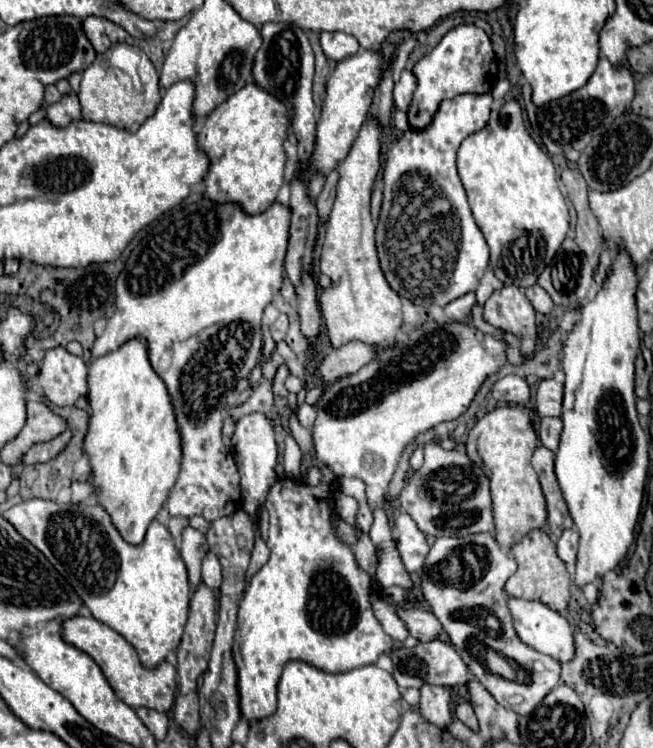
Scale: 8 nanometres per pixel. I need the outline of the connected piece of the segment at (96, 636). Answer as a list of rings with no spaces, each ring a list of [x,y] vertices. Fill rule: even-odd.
[[[77,614],[73,618],[63,620],[61,636],[65,642],[69,642],[77,650],[89,654],[97,662],[97,666],[105,674],[107,682],[115,690],[117,698],[121,698],[127,706],[131,706],[131,708],[145,706],[145,708],[153,708],[157,712],[167,712],[173,706],[175,690],[177,690],[177,680],[175,680],[177,670],[169,662],[163,662],[161,666],[157,666],[153,670],[143,668],[137,658],[135,648],[121,634],[111,630],[107,624],[95,620],[93,616]]]

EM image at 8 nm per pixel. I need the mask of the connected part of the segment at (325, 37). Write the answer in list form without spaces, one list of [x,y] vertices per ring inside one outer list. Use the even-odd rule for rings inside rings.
[[[321,32],[319,42],[321,42],[325,56],[335,62],[339,62],[359,50],[359,42],[345,32]]]

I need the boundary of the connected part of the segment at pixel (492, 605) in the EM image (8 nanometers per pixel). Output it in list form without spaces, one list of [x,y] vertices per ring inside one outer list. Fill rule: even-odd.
[[[471,534],[471,536],[465,536],[465,538],[441,536],[429,548],[429,554],[427,554],[425,564],[423,564],[421,572],[419,572],[419,578],[421,578],[423,600],[431,606],[431,612],[441,622],[445,634],[449,636],[449,640],[455,646],[455,650],[459,652],[459,656],[463,656],[463,662],[467,664],[467,668],[471,668],[471,674],[493,694],[493,698],[503,708],[513,710],[515,714],[529,714],[549,694],[549,690],[553,690],[557,686],[559,674],[561,674],[561,664],[557,660],[553,660],[551,656],[541,654],[541,652],[533,650],[531,646],[523,644],[519,640],[515,628],[513,628],[511,612],[507,608],[507,600],[509,598],[507,598],[503,586],[505,586],[507,578],[515,574],[515,570],[517,570],[515,560],[501,550],[501,546],[495,542],[493,534]],[[473,614],[493,614],[493,628],[487,628],[485,622],[479,622],[477,616],[471,620]],[[487,650],[495,650],[497,654],[507,658],[507,662],[515,670],[515,678],[513,680],[507,680],[507,678],[503,678],[499,674],[493,674],[487,668]]]

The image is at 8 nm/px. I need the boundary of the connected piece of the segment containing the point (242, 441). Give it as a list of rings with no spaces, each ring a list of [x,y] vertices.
[[[249,414],[237,420],[235,424],[235,432],[231,436],[231,450],[233,450],[233,458],[237,462],[239,474],[241,474],[241,508],[247,510],[251,514],[253,520],[257,520],[257,512],[261,508],[261,504],[265,502],[265,496],[271,488],[271,484],[277,480],[275,476],[275,464],[277,464],[277,444],[275,444],[275,432],[269,424],[269,420],[265,418],[265,414]]]

